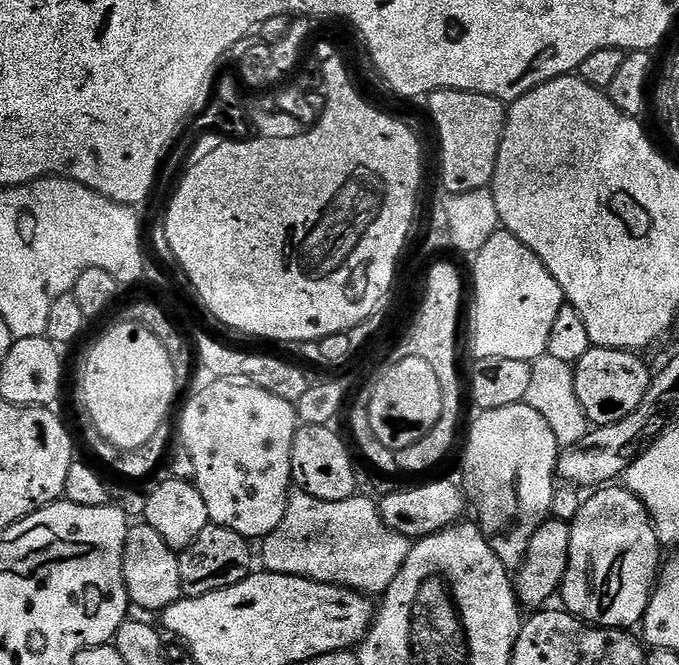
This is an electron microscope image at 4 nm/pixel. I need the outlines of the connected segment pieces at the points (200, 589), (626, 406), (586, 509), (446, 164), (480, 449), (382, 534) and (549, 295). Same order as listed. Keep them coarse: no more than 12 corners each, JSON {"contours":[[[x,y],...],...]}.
{"contours":[[[210,522],[179,553],[183,595],[254,571],[249,537]],[[593,347],[574,366],[592,426],[622,422],[653,369],[626,348]],[[604,486],[571,521],[563,607],[632,630],[652,600],[652,517]],[[477,92],[427,97],[448,194],[488,188],[506,104]],[[529,404],[480,412],[464,488],[502,566],[552,516],[562,449]],[[303,490],[258,556],[376,598],[408,557],[363,494]],[[507,230],[475,253],[476,360],[545,355],[566,302]]]}

